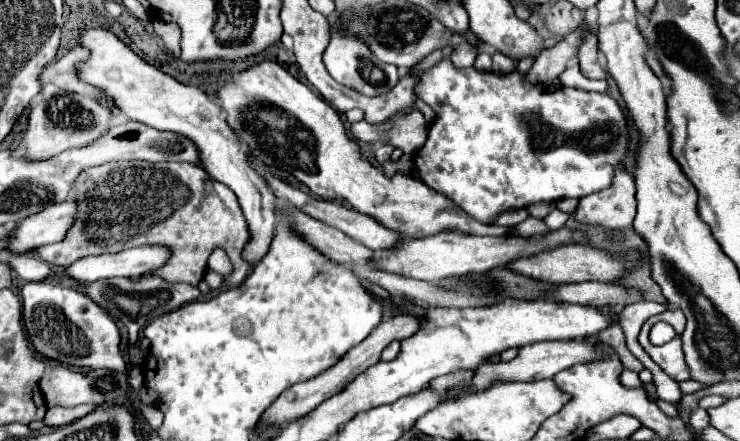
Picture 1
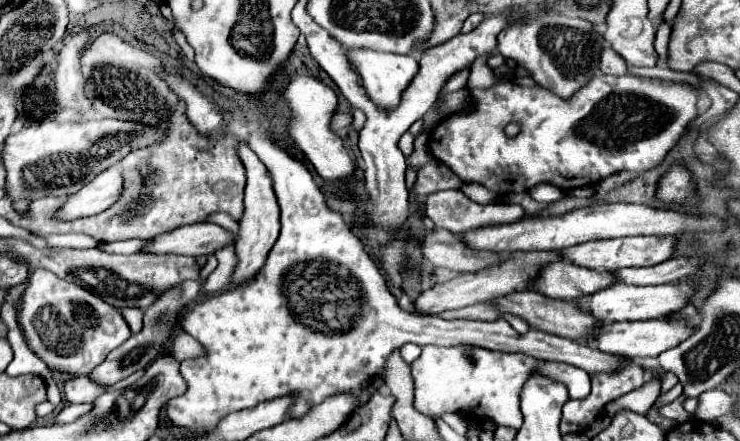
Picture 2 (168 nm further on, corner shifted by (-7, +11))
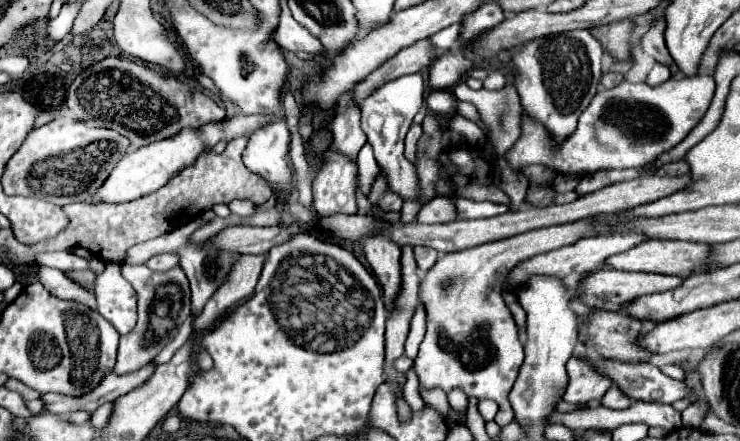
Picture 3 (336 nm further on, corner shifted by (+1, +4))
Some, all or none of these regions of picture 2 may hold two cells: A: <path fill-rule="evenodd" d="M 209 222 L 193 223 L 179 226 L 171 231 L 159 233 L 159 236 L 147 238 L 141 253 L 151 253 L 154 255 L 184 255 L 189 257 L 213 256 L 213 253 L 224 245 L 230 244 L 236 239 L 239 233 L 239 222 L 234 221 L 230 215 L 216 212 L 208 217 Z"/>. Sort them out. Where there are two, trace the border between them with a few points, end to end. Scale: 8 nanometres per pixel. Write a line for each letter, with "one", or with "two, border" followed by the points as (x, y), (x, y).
A: two, border (209, 221), (219, 224), (235, 238)

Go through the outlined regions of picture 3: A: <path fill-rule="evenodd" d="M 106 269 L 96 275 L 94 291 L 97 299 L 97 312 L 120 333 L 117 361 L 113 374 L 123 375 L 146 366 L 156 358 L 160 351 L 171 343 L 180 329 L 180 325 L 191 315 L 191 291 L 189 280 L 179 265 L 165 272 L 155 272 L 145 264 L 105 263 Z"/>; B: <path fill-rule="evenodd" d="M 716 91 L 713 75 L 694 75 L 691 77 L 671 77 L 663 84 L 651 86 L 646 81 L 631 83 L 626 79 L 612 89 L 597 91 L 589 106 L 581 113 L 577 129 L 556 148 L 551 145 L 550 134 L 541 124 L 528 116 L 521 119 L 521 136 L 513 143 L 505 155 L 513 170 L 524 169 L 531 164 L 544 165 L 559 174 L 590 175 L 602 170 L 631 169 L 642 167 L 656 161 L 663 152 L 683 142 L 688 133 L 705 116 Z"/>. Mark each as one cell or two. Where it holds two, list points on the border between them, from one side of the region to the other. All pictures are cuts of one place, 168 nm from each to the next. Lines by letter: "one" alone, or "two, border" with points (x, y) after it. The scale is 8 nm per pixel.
A: two, border (121, 265), (121, 275), (136, 292), (135, 325), (121, 336)
B: one

